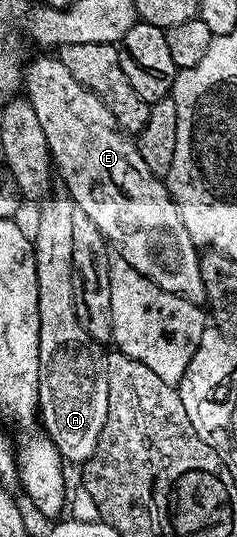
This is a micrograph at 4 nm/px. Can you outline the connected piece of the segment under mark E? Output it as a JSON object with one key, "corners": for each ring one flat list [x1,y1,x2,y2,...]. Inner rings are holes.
{"corners":[[45,53,42,59,28,60,24,68,23,95,29,100,31,109,35,109,39,125,43,125,56,172,65,181,64,190,73,200,76,210,91,217,106,240,114,248,117,246,116,254,139,273,155,281,155,285,192,303,204,304,205,286,199,269,199,248,193,242,191,233,187,233,183,217,179,217,179,209,166,180,147,169,143,157,139,157,136,142,118,127,115,117,109,112,109,106,94,91,75,81,75,77,71,77,71,69,67,69,60,58,53,56,52,59,49,55,52,54]]}

